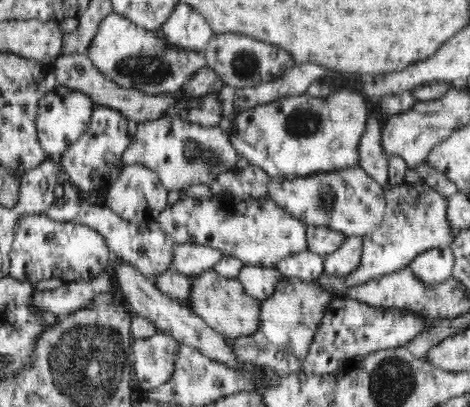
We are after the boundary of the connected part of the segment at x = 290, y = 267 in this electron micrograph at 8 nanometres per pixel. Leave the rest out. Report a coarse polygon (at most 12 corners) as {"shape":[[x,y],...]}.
{"shape":[[306,249],[284,257],[284,278],[316,281],[324,258]]}

